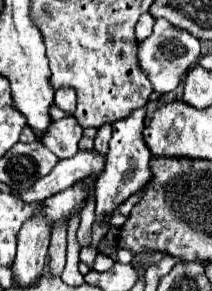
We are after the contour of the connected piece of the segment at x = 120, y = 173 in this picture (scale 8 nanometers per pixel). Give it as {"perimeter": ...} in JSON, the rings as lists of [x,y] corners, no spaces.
{"perimeter":[[[138,108],[126,120],[118,120],[112,124],[112,140],[110,140],[110,150],[106,156],[106,168],[98,176],[98,184],[96,184],[96,220],[92,226],[92,244],[90,244],[92,248],[98,248],[102,238],[108,234],[108,230],[110,230],[108,220],[110,220],[112,212],[120,204],[124,204],[124,200],[128,200],[132,194],[136,194],[142,186],[146,186],[152,178],[152,170],[150,170],[152,154],[142,140],[144,116],[146,116],[146,108]]]}

